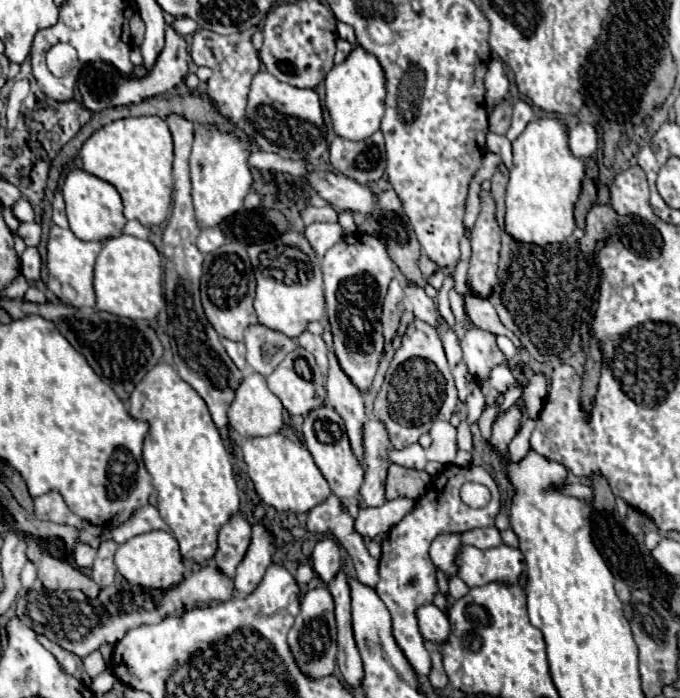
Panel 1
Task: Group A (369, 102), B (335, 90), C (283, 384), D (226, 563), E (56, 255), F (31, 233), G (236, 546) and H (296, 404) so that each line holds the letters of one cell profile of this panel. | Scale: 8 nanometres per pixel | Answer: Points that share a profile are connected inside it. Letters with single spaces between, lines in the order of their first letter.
A B
C H
D G
E
F

